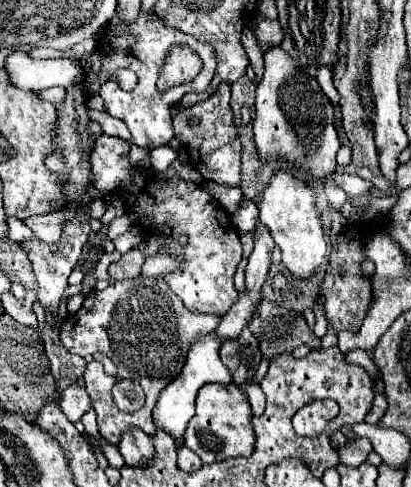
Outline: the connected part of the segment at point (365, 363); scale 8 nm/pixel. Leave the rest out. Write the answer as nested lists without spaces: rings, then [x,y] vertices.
[[[355,349],[345,354],[347,363],[357,364],[365,369],[371,378],[380,376],[380,372],[368,353],[362,349]]]

